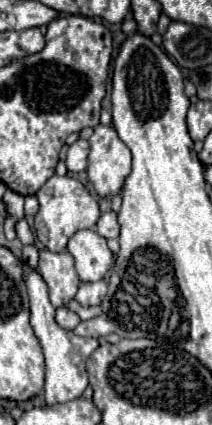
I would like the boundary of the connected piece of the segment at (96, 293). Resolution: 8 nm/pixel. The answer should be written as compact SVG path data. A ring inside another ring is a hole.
M96 281L92 285L80 285L78 293L76 293L76 301L82 305L82 307L90 307L90 305L100 305L104 295L106 295L106 281Z

